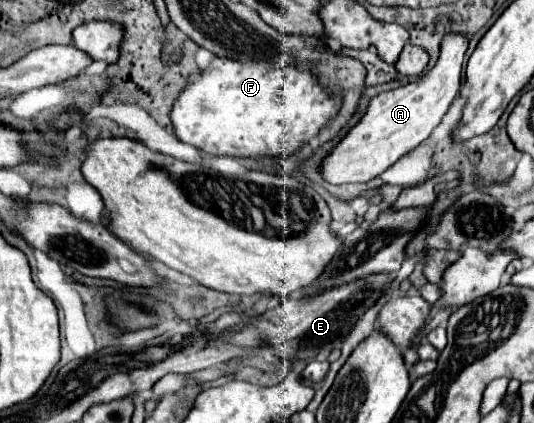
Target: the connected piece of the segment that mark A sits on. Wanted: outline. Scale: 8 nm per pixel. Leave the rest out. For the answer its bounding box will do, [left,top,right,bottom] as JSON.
[324,35,468,183]

